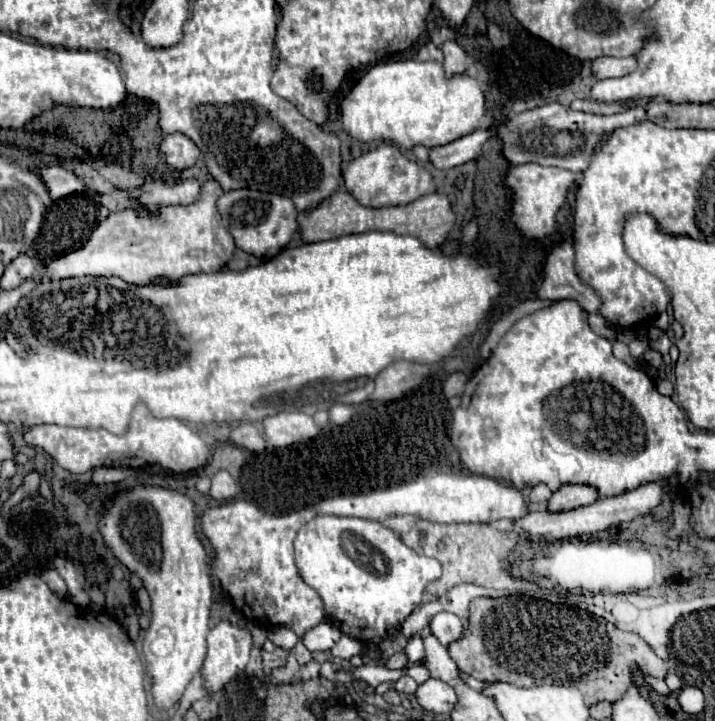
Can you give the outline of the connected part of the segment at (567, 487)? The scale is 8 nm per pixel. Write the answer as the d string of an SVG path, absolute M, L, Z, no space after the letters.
M564 484L548 500L548 510L550 512L574 510L574 508L580 508L580 506L588 506L588 504L592 504L596 500L598 500L598 490L594 486L586 486L586 484Z

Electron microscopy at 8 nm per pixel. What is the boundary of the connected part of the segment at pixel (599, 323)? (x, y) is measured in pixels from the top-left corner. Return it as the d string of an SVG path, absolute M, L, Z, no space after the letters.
M587 314L587 321L594 332L597 332L600 336L609 337L608 334L616 332L615 328L608 326L606 320L599 315Z

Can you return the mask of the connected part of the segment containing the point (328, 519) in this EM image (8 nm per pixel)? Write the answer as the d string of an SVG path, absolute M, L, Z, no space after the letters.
M316 514L296 534L296 568L300 578L312 586L326 608L328 618L344 634L360 642L382 642L394 624L402 624L406 616L422 602L424 586L436 578L422 578L422 560L406 560L406 544L398 534L376 520L340 518L332 514Z

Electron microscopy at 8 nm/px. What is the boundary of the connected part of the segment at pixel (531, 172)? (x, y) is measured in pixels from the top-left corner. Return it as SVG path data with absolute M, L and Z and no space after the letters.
M540 164L512 166L506 176L506 184L514 194L512 218L516 222L516 228L530 238L544 238L552 234L556 228L556 212L564 204L568 188L574 180L576 180L576 174L562 168L546 168Z

